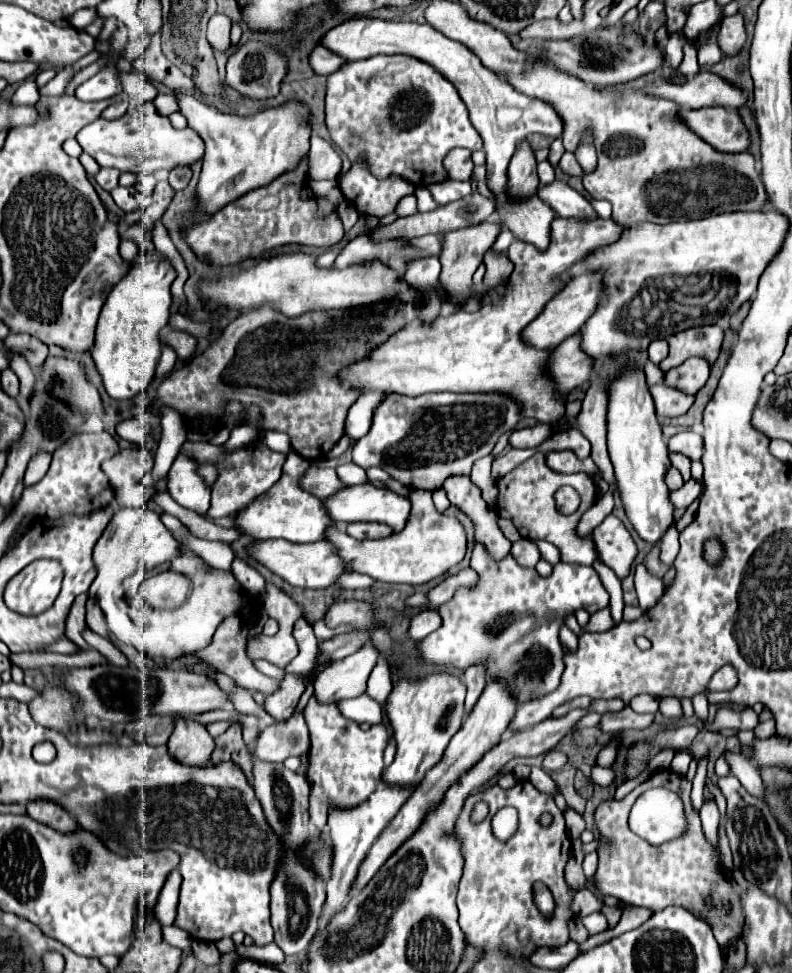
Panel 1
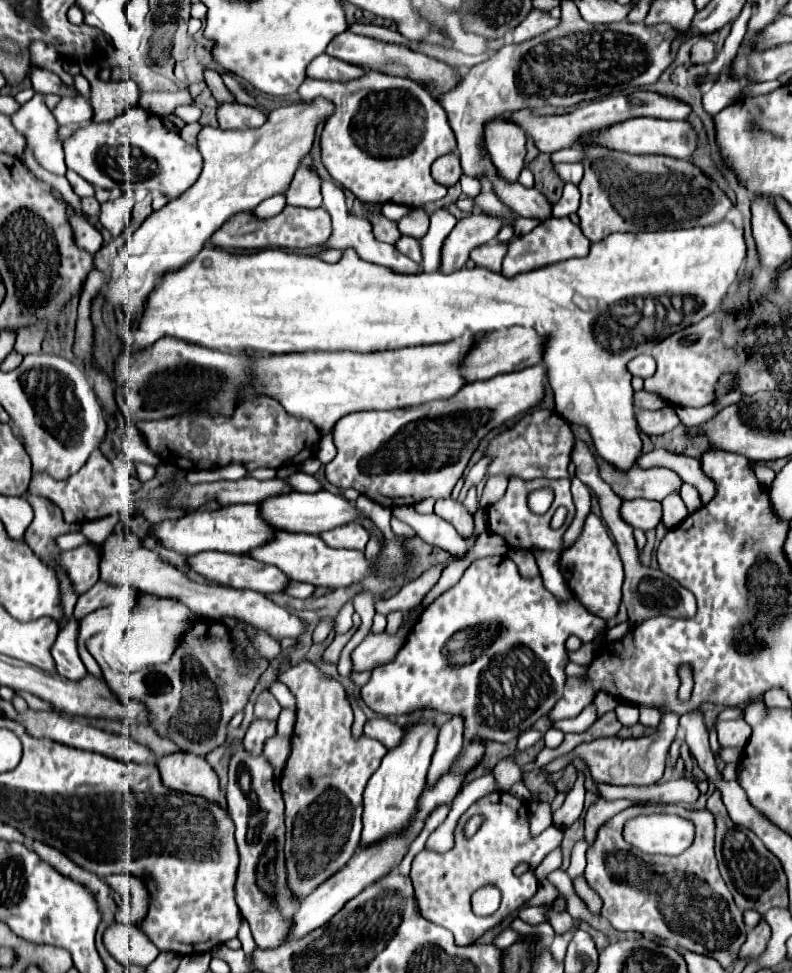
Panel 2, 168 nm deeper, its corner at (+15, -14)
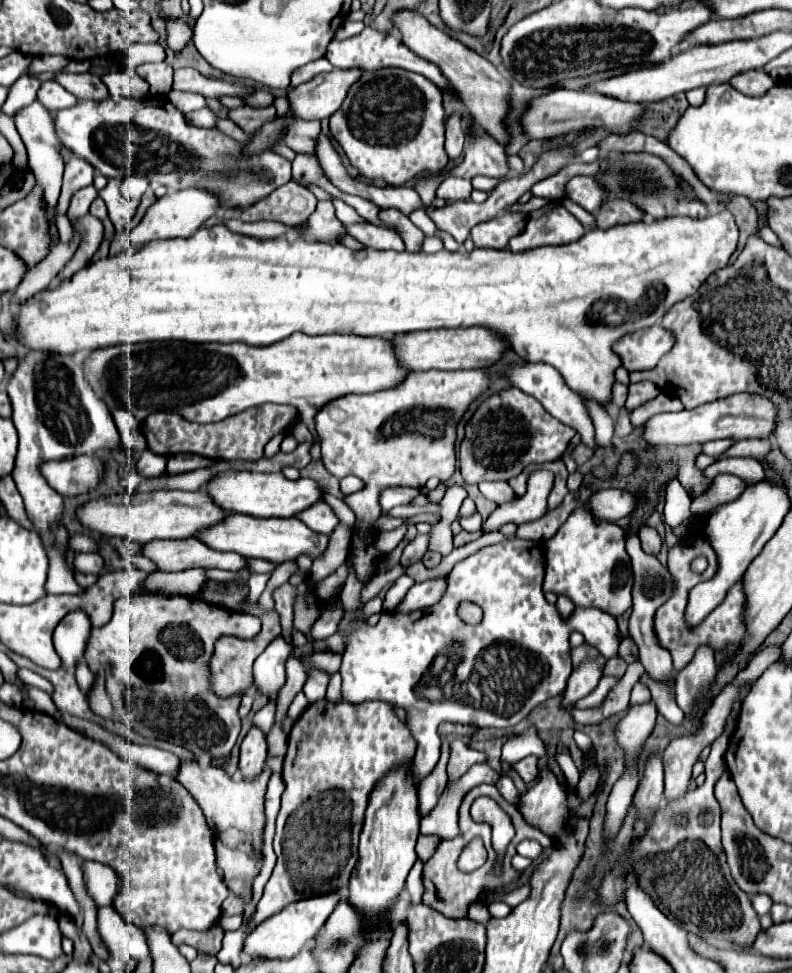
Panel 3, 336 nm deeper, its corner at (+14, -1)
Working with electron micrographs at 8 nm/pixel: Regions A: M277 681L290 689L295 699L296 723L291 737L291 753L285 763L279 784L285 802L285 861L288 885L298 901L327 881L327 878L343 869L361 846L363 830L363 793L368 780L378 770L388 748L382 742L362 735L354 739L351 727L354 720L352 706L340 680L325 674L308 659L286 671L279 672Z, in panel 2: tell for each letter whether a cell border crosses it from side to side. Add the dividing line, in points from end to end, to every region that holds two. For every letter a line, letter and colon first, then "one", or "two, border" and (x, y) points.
A: one

